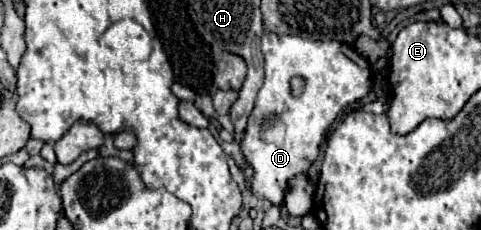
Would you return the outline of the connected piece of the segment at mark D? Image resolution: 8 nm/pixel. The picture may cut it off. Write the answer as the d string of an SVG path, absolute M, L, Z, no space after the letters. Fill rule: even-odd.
M264 34L260 48L266 60L266 78L258 92L256 106L248 116L240 146L244 162L254 170L250 178L252 194L280 204L288 182L298 174L306 174L310 164L318 158L320 142L342 108L370 92L370 66L352 46L336 40L318 42L300 36ZM296 74L306 80L306 90L298 98L290 94L290 78Z

